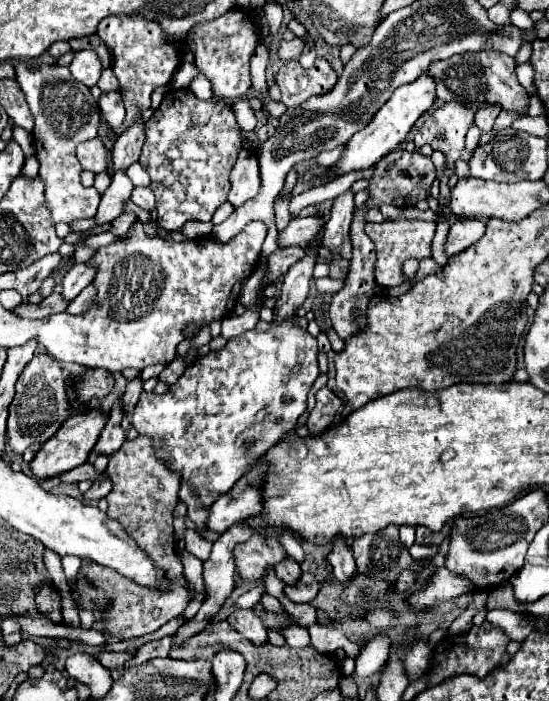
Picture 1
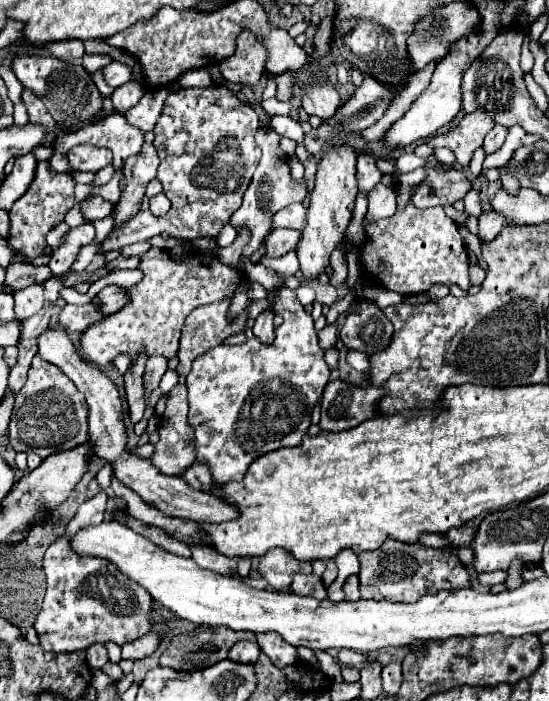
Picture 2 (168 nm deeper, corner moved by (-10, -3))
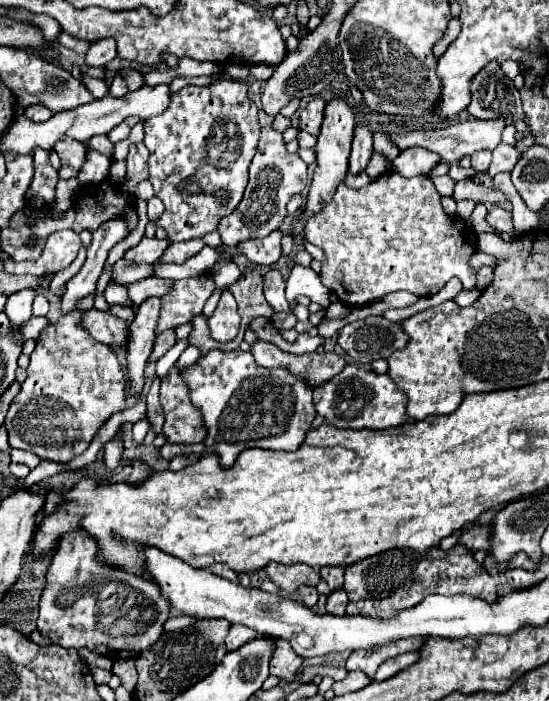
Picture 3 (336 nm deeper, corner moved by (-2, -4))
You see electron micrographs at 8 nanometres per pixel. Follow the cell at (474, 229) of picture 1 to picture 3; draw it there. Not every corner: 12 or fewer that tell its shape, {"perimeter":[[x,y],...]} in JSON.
{"perimeter":[[501,205],[487,213],[487,221],[501,233],[513,229],[511,213]]}

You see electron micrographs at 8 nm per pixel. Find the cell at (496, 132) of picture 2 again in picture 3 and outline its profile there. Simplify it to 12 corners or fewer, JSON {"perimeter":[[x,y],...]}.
{"perimeter":[[479,151],[471,157],[471,167],[485,173],[491,163],[491,151]]}

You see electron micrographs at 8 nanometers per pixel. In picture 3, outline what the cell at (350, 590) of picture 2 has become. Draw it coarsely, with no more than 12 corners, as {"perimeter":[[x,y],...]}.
{"perimeter":[[333,591],[327,599],[327,613],[343,615],[347,593]]}

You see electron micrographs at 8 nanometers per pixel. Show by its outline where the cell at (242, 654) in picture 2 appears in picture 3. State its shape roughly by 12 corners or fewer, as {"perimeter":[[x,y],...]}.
{"perimeter":[[231,625],[227,651],[239,649],[257,633],[245,625]]}

